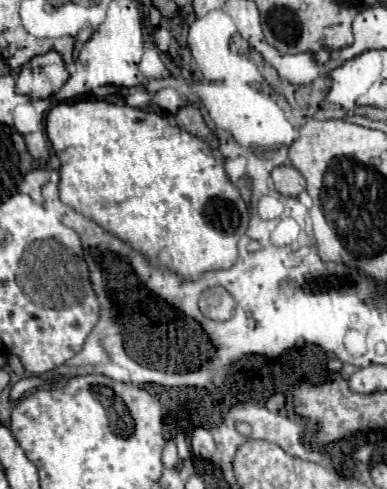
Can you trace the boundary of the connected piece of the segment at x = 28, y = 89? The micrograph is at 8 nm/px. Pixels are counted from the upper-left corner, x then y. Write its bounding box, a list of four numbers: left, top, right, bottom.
[16,52,68,98]

